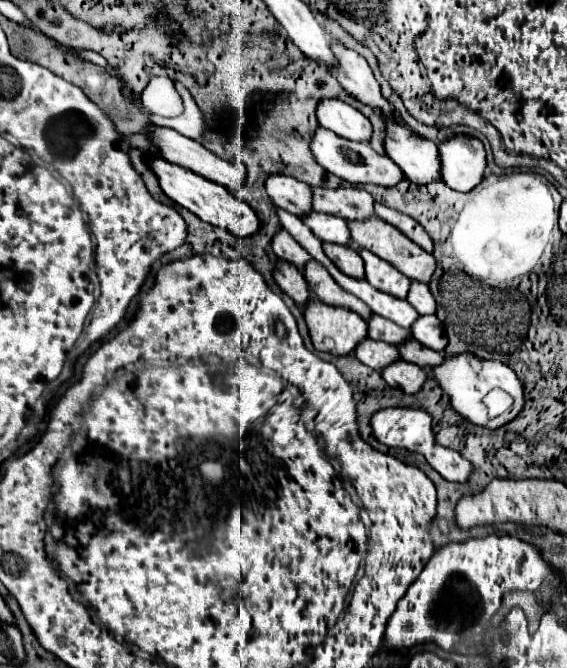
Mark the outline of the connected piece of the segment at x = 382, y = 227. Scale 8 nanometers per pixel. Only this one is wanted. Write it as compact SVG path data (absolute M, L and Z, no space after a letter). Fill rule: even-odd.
M372 217L370 221L348 221L348 227L352 231L352 241L362 247L368 249L370 253L378 255L380 259L388 261L390 265L394 265L400 273L404 273L408 279L412 281L422 281L422 283L430 283L434 271L436 271L436 259L432 253L426 253L424 249L420 249L416 243L412 243L406 235L402 235L396 227L388 225L386 221L382 221L380 217Z

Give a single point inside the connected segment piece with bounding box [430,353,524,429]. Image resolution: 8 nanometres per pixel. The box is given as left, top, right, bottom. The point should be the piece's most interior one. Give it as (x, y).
(466, 378)

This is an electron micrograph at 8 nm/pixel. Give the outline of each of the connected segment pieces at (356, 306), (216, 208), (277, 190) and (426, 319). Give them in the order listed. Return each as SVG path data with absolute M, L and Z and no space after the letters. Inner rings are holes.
M310 261L302 273L310 285L310 291L322 303L342 307L342 309L350 309L368 321L368 313L372 313L372 311L358 297L344 293L344 289L340 289L336 285L336 281L332 281L332 277L328 277L328 273L324 273L324 269L320 269L320 265L316 265L316 261Z
M152 157L152 163L148 163L152 167L152 171L156 173L156 177L160 179L160 187L164 191L166 197L170 197L176 205L192 211L194 215L198 215L202 221L214 225L214 227L220 227L220 229L226 229L230 233L234 233L236 237L242 237L242 239L248 239L252 235L258 233L260 229L260 219L258 215L254 213L254 209L240 201L232 191L228 191L226 187L214 183L214 181L208 181L180 165L174 165L166 159L160 159L160 157Z
M270 175L266 179L266 191L280 209L304 217L312 213L312 187L286 175Z
M436 315L418 317L418 321L412 325L412 333L428 349L444 351L446 345L448 345L448 339L446 339L446 333L444 333L444 325Z

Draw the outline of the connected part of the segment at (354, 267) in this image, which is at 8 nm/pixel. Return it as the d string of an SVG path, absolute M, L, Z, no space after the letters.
M324 243L324 251L336 263L336 267L342 273L348 273L348 277L364 279L364 261L362 261L362 257L354 249L342 247L342 245Z

